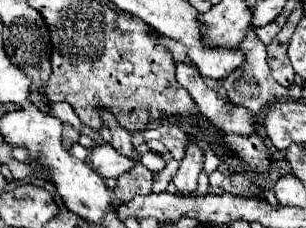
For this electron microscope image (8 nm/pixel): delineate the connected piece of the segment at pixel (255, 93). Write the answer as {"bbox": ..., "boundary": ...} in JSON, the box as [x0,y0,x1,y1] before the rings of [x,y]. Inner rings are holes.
{"bbox":[223,30,287,112],"boundary":[[[253,30],[247,34],[245,42],[239,44],[239,50],[243,50],[247,56],[247,64],[225,78],[223,88],[227,90],[227,96],[253,112],[261,112],[275,98],[285,98],[287,88],[273,80],[267,64],[265,44],[255,36]]]}

